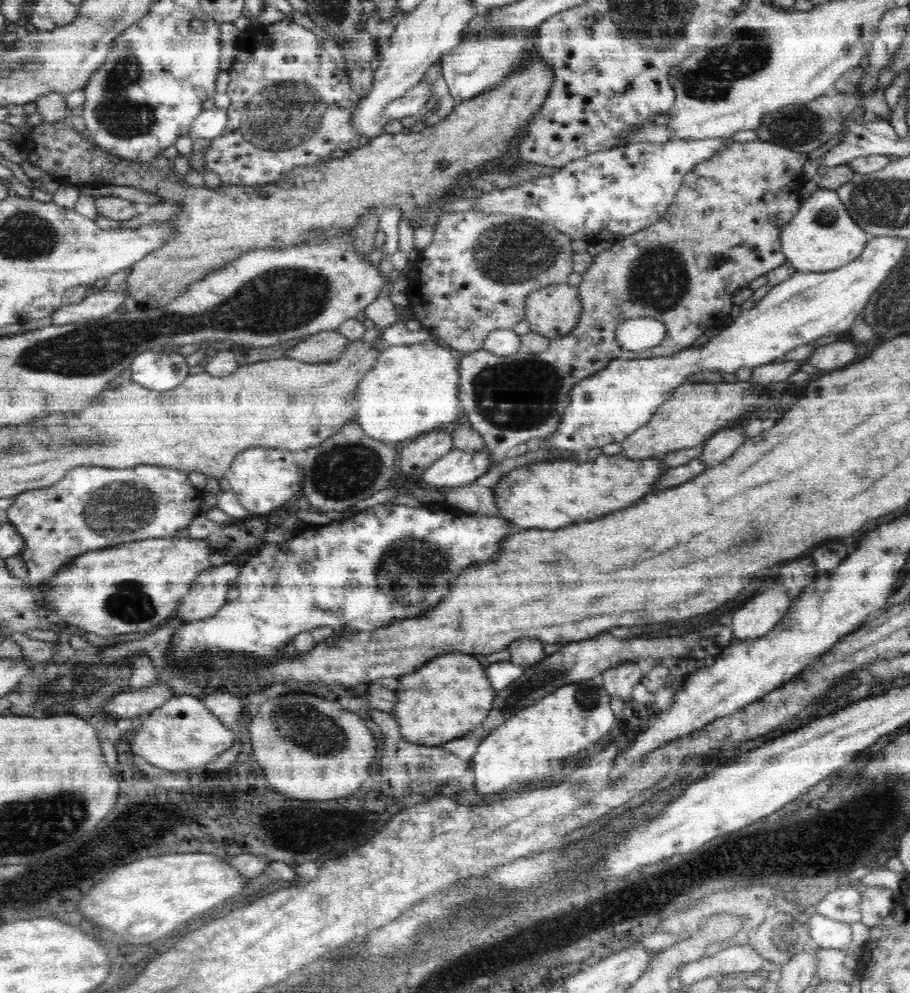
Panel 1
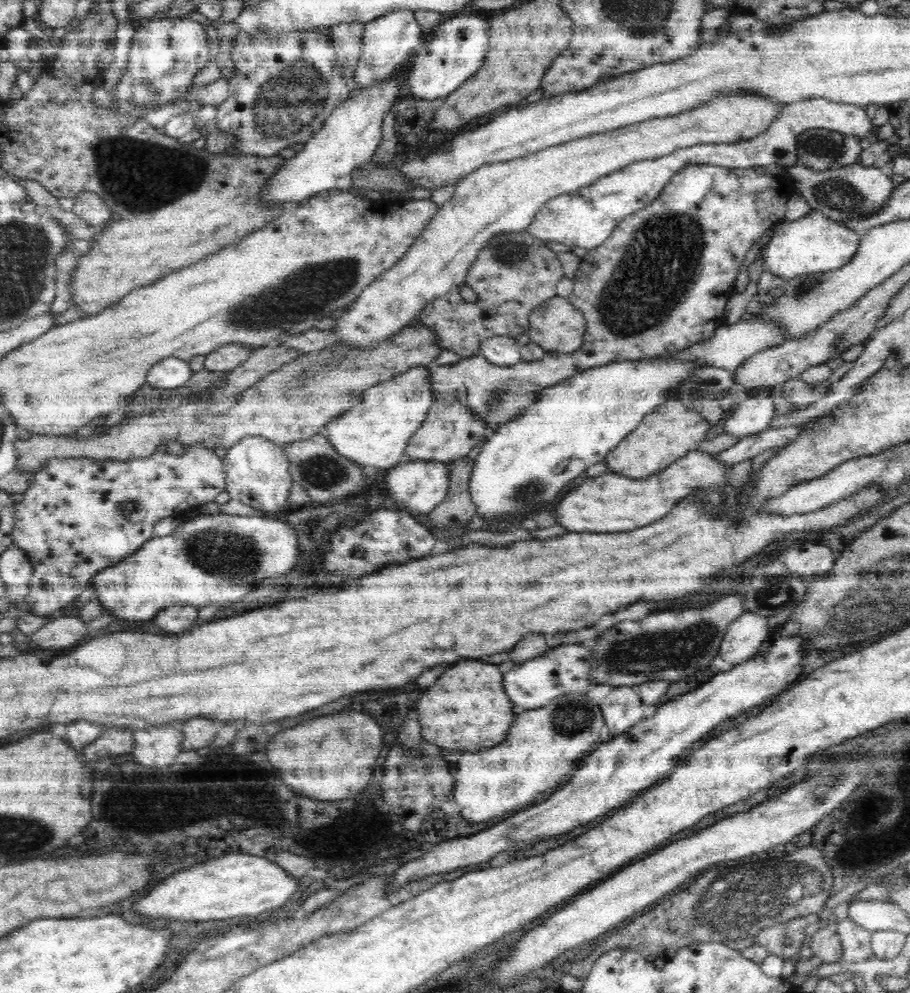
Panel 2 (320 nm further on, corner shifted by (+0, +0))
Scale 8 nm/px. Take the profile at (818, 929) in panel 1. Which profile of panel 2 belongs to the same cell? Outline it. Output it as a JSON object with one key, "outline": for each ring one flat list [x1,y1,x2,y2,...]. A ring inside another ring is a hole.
{"outline":[[849,917,833,926,833,929,843,946,843,962,862,962,874,957,871,947,872,933,855,924]]}

